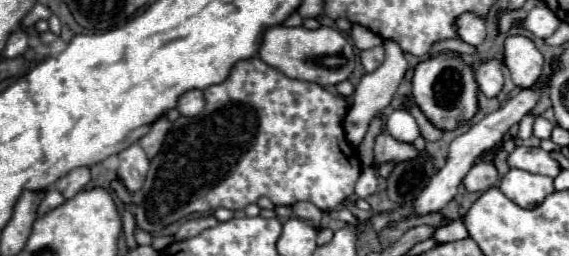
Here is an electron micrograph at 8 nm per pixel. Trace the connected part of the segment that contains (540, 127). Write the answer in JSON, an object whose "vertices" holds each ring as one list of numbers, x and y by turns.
{"vertices":[[538,116,534,120,534,136,538,136,540,140,544,140,544,138,550,138,550,134,552,134,552,124,546,118]]}

